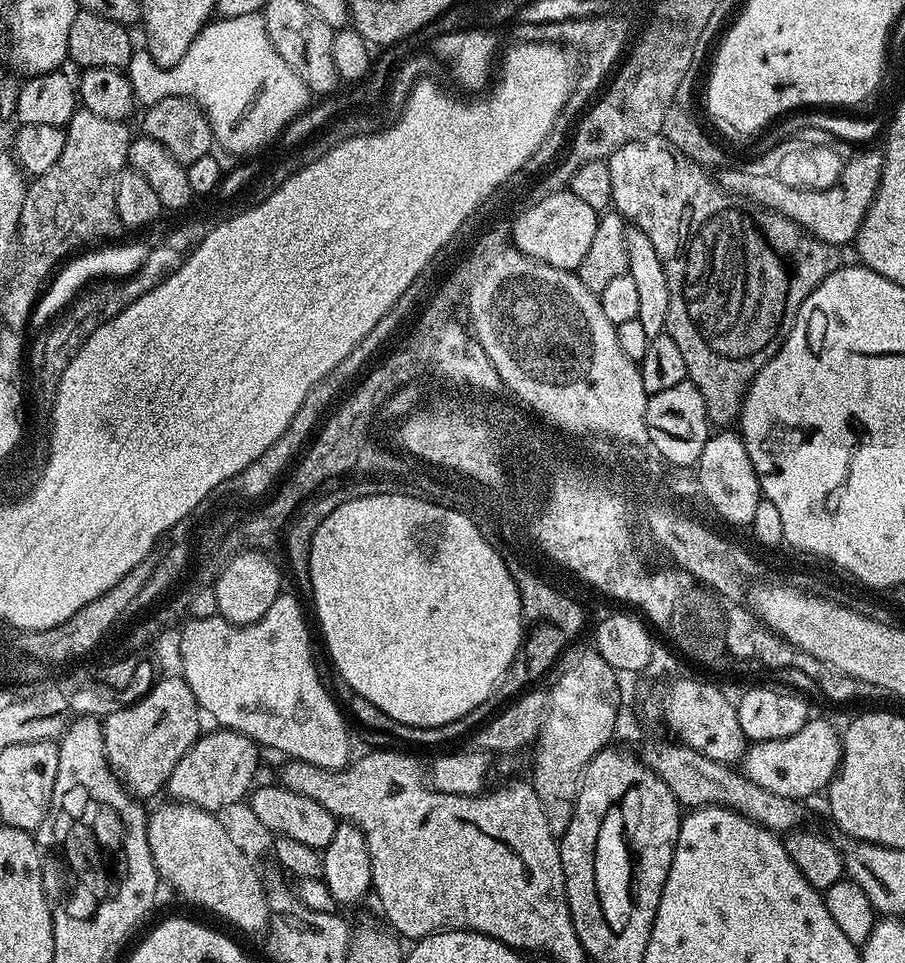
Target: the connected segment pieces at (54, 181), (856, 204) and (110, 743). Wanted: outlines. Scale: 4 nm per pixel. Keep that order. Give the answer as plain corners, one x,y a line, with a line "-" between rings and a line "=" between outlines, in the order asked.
80,108
66,126
66,146
62,146
58,162
54,162
46,174
31,181
36,204
50,204
56,210
60,208
60,222
64,222
62,228
66,230
66,236
70,236
68,230
72,230
74,222
72,244
77,250
97,242
111,241
122,232
114,194
118,190
118,178
126,170
128,147
134,139
134,132
128,126
125,121
102,118
=
876,147
858,153
852,161
849,159
843,165
840,179
828,189
795,189
794,186
786,186
775,178
753,175
742,166
725,167
719,173
721,176
718,176
718,183
721,188
733,192
735,196
746,196
761,208
790,218
805,232
817,236
822,242
843,246
843,244
851,245
856,239
858,230
868,213
868,207
876,197
883,165
884,153
=
179,675
157,679
142,699
103,717
104,753
133,796
152,796
167,785
174,766
200,739
200,719
202,713
194,694

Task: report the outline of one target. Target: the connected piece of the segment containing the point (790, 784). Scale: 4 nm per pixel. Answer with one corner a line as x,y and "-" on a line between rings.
809,718
806,726
802,726
798,734
790,734
790,738
749,743
744,749
742,774
750,778
754,786
770,790
770,794
803,801
804,796
812,796
815,792
823,793
832,783
836,769
840,767
841,755
841,733
835,732
824,720

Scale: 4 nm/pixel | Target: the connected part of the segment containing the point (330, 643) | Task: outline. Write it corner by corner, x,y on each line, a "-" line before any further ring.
398,493
374,494
373,496
354,498
350,502
342,502
342,506
338,506
338,510
334,510
334,514
326,517
318,526
318,530
314,530
314,538
310,542
310,566
308,567
310,591
312,591
312,600
316,603
316,620
320,623
320,632
324,635
324,644
328,647
329,654
332,655
332,664
340,671
341,678
349,684
347,687
351,691
356,692
362,698
366,698
366,702
374,702
374,706
378,706
378,710
382,710
382,714
386,714
406,726
437,728
438,726
446,726
446,722
454,722
458,718
468,716
470,710
474,710
474,706
482,706
482,702
486,702
490,698
490,694
496,691
496,683
502,679
506,674
506,670
514,662
516,655
520,653
520,645
525,637
526,621
523,606
520,604
518,588
512,577
509,561
504,561
496,553
495,546
483,536
484,534
482,529
476,526
466,513
459,513
458,510
447,509
446,506
436,505
434,502
423,501
422,498
410,497
406,494

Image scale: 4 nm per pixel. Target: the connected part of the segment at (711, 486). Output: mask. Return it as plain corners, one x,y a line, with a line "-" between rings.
739,431
717,432
720,432
717,436
716,433
709,435
706,446
702,446
700,461
694,465
694,472
700,479
700,492
726,523
751,525
754,513
758,511
758,502
762,499
758,474
754,474
750,454

